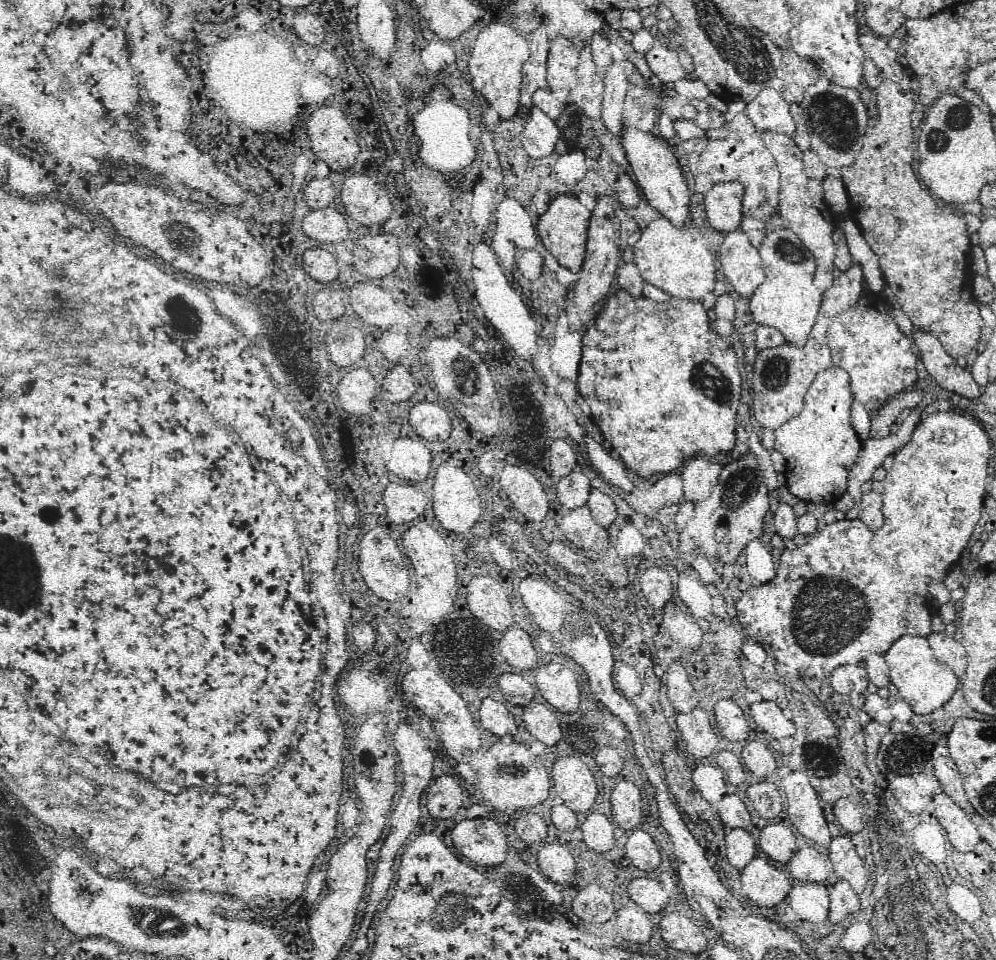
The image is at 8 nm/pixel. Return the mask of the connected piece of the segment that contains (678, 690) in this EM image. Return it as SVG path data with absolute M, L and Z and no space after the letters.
M680 661L670 663L666 673L666 685L668 685L668 699L676 711L688 713L690 709L698 707L698 695Z

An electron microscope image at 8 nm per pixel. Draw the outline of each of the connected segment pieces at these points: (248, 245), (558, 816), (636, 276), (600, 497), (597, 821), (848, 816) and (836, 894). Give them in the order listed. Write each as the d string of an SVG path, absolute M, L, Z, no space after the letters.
M114 181L94 191L94 203L122 237L152 249L174 269L192 273L195 282L260 285L266 277L268 261L262 245L248 233L246 223L228 211L208 209L202 203L172 197L164 187Z
M564 803L552 805L552 821L560 831L574 831L576 827L576 813L568 809Z
M624 263L620 267L618 281L630 295L640 295L642 287L646 285L646 279L640 275L640 271L638 271L638 267L634 263Z
M598 489L590 491L590 499L586 503L594 515L594 519L602 525L602 527L610 527L614 523L614 519L618 517L618 509L616 503L610 495L604 495Z
M588 813L586 821L582 823L586 845L598 853L606 853L614 847L614 829L614 821L602 813Z
M850 799L836 801L834 817L836 817L836 823L840 823L850 833L858 833L862 829L862 815Z
M838 881L836 885L832 885L828 919L832 923L842 923L856 911L860 911L860 897L856 895L856 891L846 881Z

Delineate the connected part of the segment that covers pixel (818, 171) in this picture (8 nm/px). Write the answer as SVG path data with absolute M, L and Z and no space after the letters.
M812 149L804 151L804 169L806 169L808 177L818 179L818 181L826 175L826 167L822 165L822 161L818 159L818 155Z

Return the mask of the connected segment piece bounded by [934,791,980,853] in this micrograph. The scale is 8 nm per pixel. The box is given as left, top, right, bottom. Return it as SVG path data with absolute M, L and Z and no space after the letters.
M938 791L934 795L934 805L936 805L936 817L942 823L950 845L956 851L970 851L974 845L980 841L976 825L968 819L964 809L960 809L946 793Z

